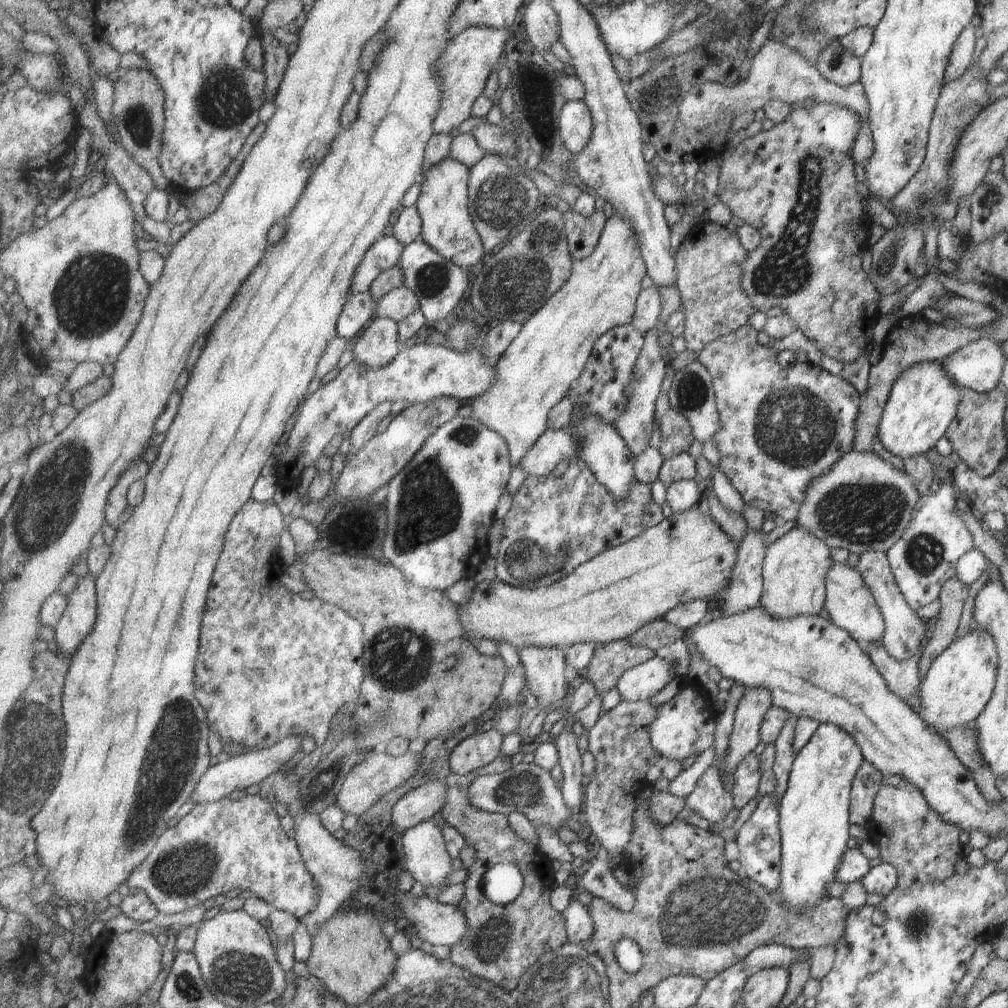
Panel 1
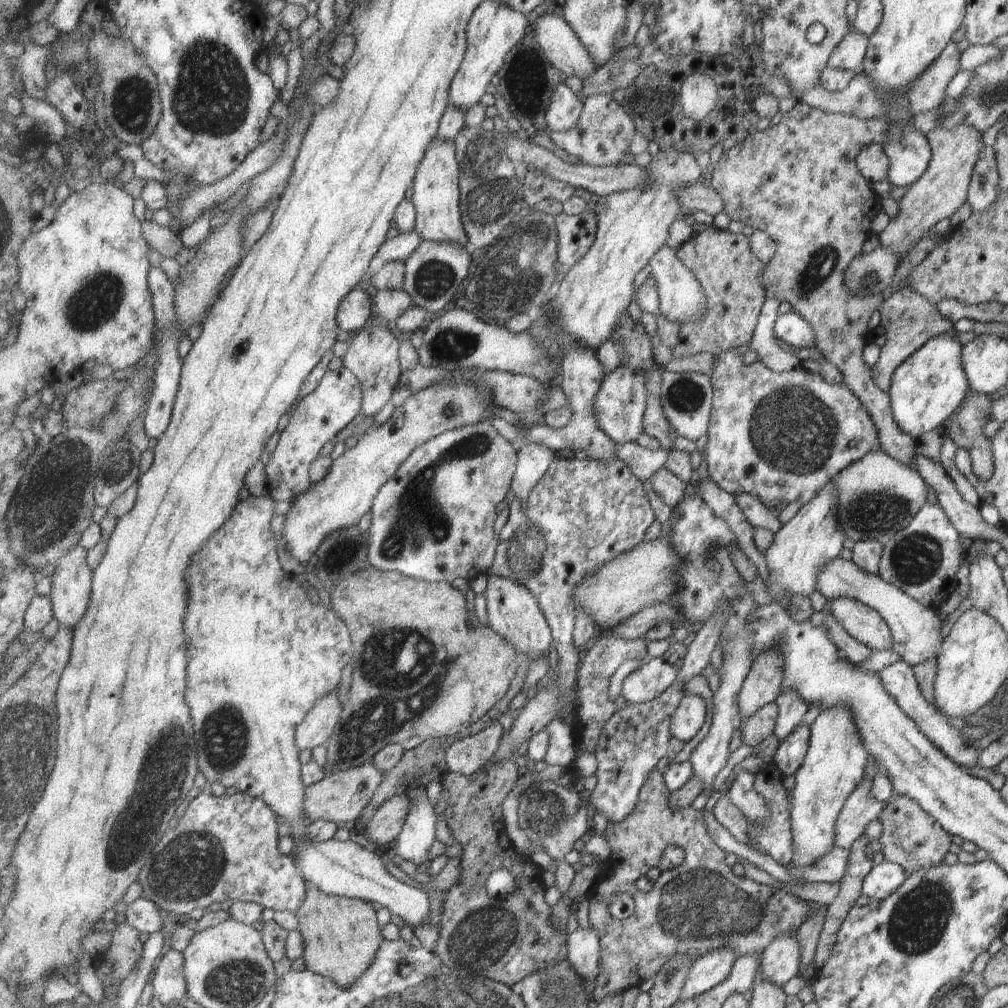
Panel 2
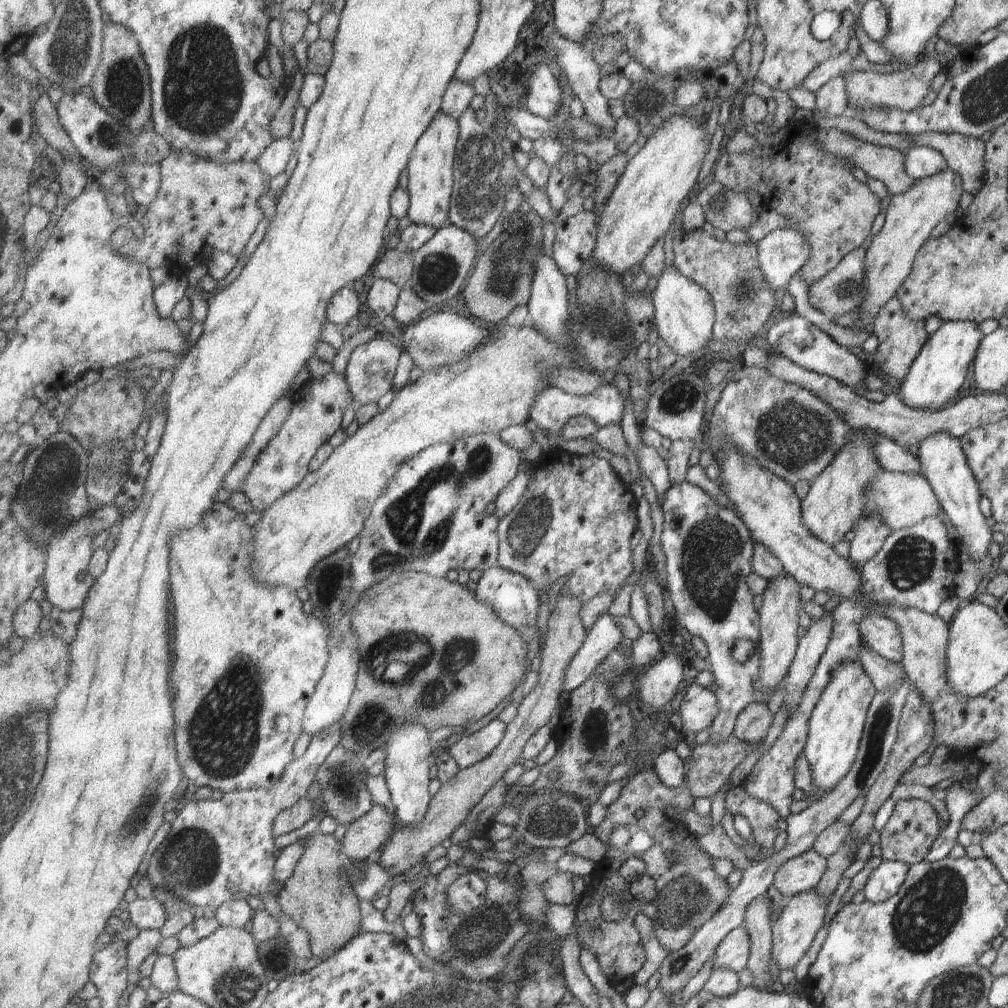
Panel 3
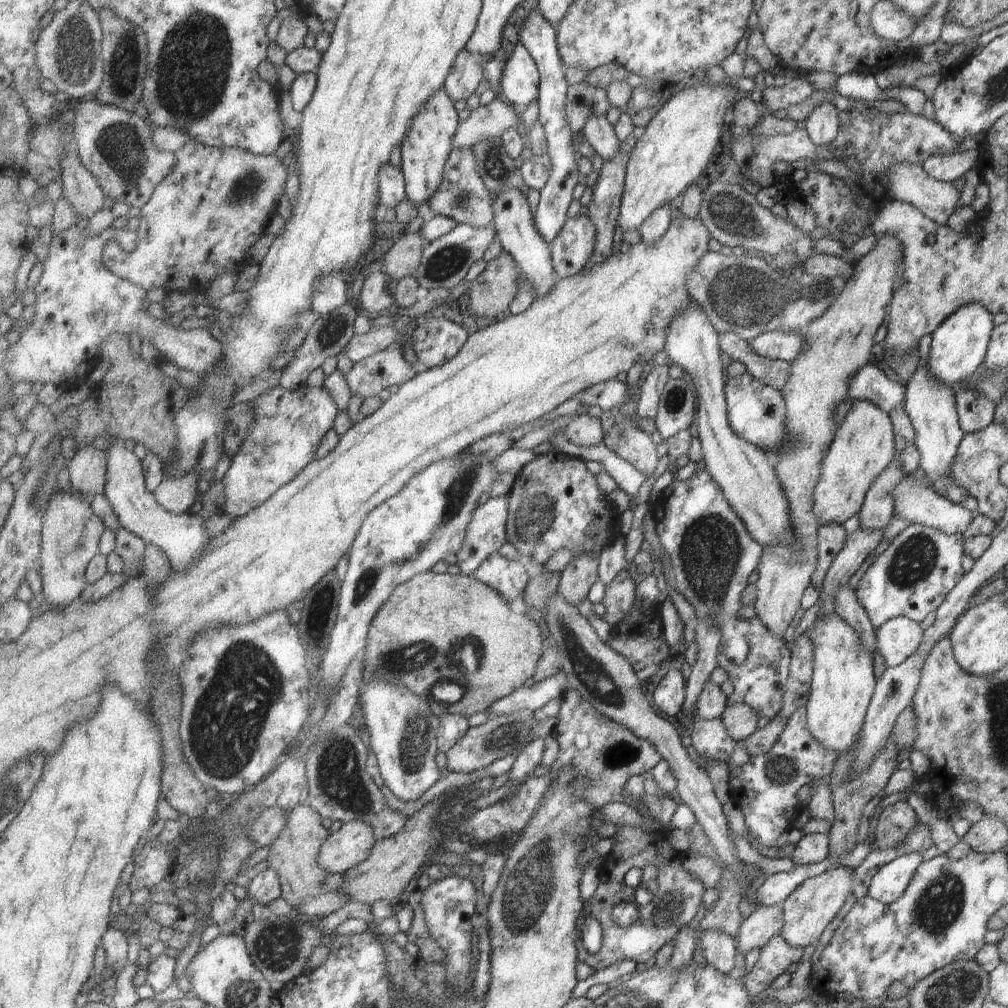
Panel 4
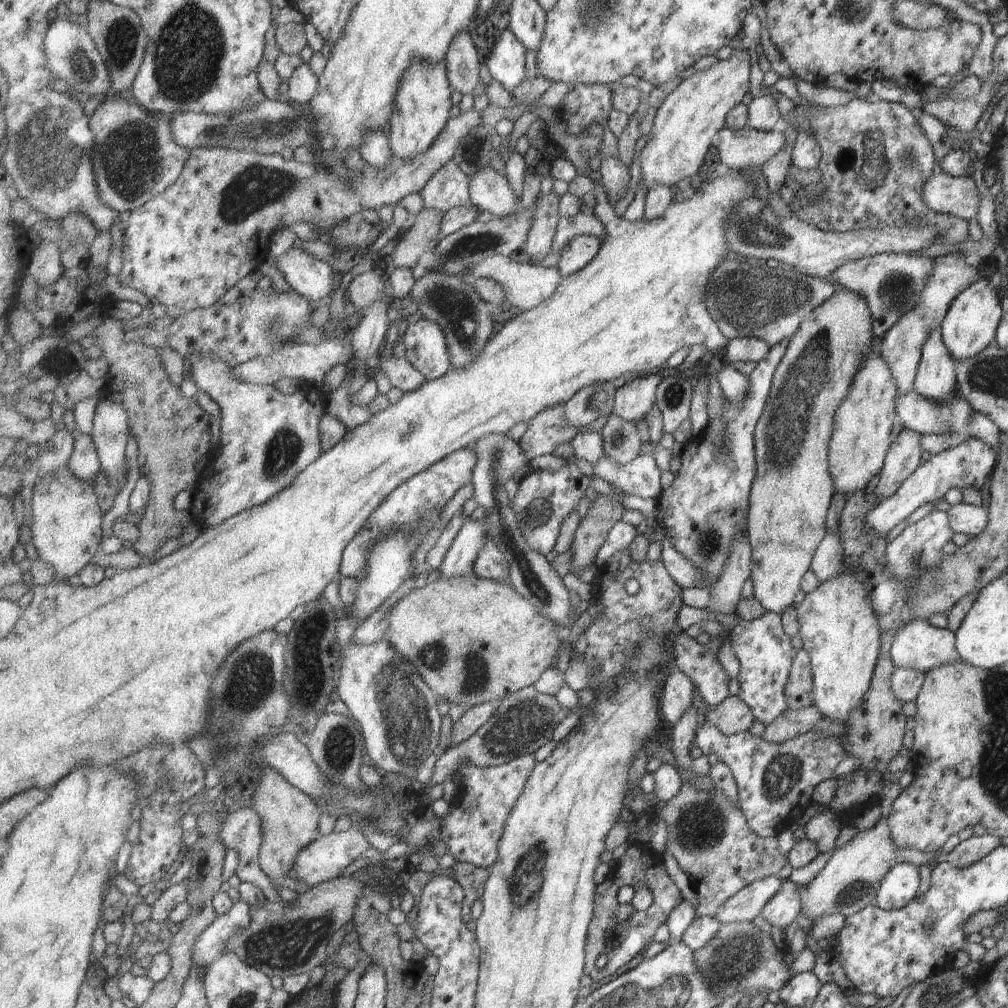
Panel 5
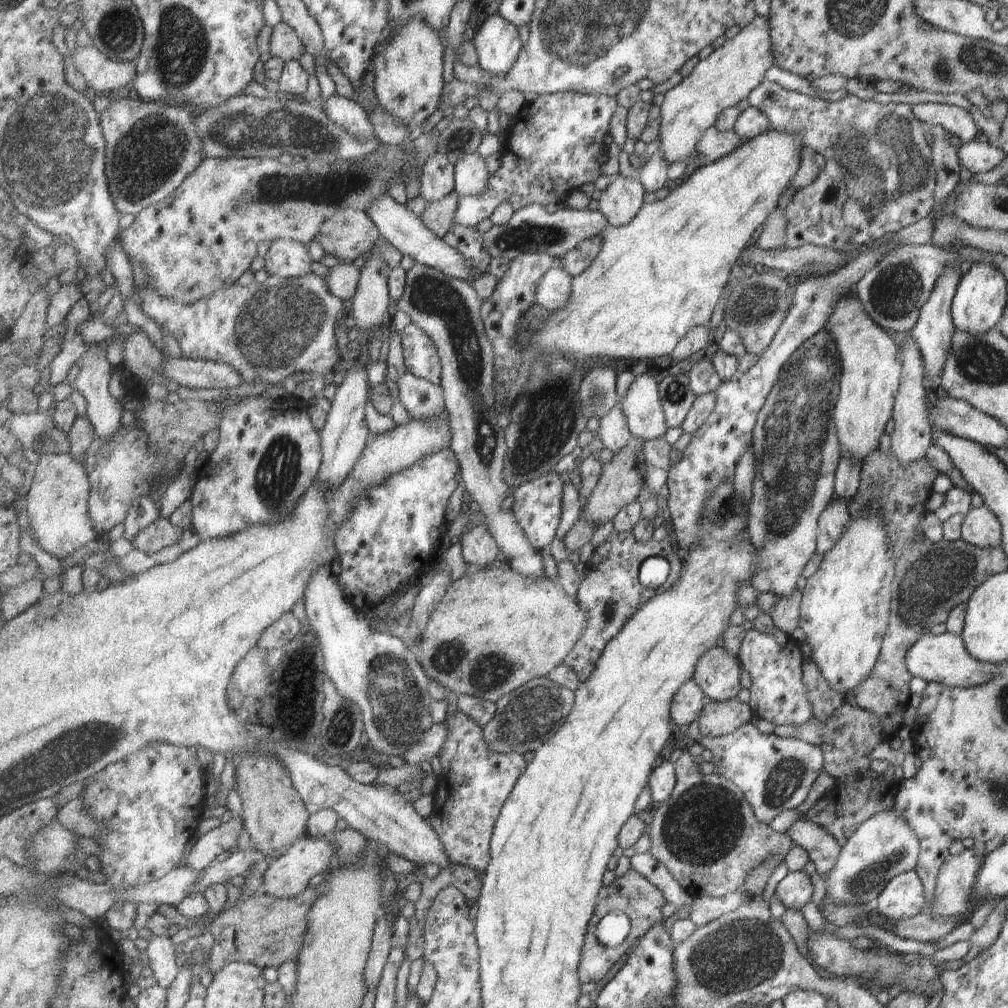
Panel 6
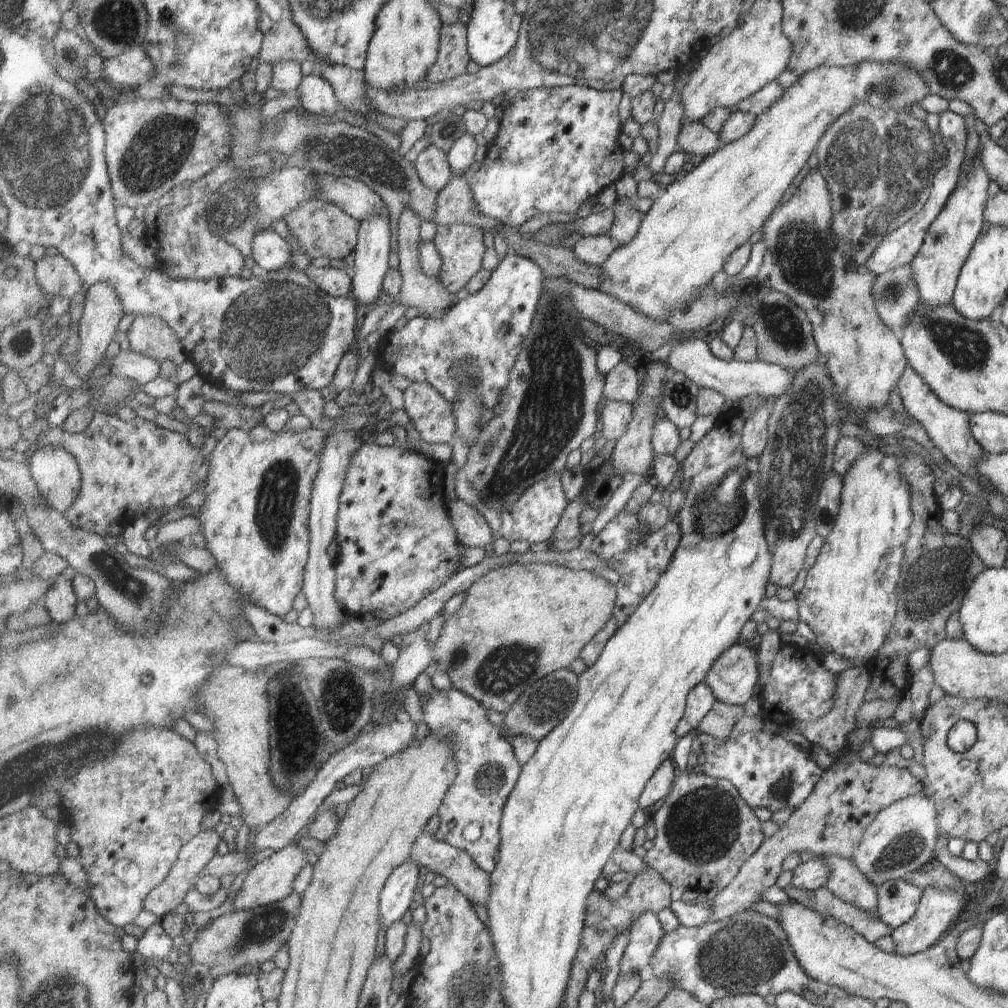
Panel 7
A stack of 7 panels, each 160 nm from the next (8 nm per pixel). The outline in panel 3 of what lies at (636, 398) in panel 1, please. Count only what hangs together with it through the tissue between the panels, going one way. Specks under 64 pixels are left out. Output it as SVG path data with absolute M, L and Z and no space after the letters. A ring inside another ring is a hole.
M606 377L601 382L599 390L593 392L593 394L589 394L589 396L576 396L565 392L561 388L549 386L547 390L539 392L539 396L535 398L535 404L531 406L530 419L547 433L548 443L558 449L557 444L561 440L564 440L563 436L561 436L561 428L567 424L567 420L579 416L589 416L589 418L597 422L599 428L605 428L605 426L611 426L613 424L621 426L620 422L623 412L625 412L625 401L619 390Z

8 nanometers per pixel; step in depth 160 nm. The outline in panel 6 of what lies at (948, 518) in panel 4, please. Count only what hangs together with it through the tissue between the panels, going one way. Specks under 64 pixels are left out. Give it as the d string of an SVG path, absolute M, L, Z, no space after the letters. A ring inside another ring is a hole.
M985 506L969 509L961 523L960 538L980 549L1000 546L1001 533L997 517Z

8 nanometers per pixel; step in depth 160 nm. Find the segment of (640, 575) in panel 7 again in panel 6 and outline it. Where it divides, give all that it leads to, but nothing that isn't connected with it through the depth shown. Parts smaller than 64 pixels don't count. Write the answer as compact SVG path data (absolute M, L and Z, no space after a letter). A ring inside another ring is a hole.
M614 529L593 550L577 592L578 601L588 612L588 627L575 648L564 660L565 664L577 674L579 682L586 681L591 676L606 646L619 634L620 630L623 630L633 615L656 594L672 587L680 579L684 558L682 557L682 549L678 545L676 546L673 546L673 542L669 538L664 538L661 541L653 539L646 543L640 543L635 540L631 531L622 533ZM655 555L663 556L671 562L669 580L659 589L643 586L640 579L641 565Z

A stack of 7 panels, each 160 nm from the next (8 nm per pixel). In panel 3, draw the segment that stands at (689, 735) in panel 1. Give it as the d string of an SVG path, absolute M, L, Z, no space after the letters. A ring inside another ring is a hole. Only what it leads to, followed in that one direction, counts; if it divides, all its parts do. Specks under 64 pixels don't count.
M692 682L679 707L683 730L687 735L699 734L711 728L718 715L719 700L716 692Z

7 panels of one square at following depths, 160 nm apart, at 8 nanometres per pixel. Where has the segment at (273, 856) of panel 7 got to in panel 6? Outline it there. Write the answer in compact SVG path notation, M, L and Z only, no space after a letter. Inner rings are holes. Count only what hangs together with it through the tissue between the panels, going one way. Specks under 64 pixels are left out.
M309 834L309 836L299 839L295 844L287 848L285 853L273 860L269 864L268 869L263 872L261 893L276 899L295 898L308 888L307 884L309 884L309 880L315 874L324 875L327 870L336 865L335 852L332 838L329 838L329 836L314 837Z

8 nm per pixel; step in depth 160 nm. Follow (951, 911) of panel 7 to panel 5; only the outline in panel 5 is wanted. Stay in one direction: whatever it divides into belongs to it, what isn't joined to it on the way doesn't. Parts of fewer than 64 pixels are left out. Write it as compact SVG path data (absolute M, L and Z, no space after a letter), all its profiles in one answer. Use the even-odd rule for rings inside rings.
M993 834L972 835L967 840L959 842L951 852L943 853L939 860L951 864L953 868L969 866L995 850L1000 845L999 839Z

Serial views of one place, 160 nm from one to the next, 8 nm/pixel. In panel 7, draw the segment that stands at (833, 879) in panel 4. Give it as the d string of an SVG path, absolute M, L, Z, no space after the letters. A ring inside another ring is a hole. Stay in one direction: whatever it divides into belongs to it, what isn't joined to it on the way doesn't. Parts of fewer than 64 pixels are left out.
M925 795L900 798L877 812L860 836L852 854L853 864L874 887L886 880L903 879L932 856L938 837L936 810Z

